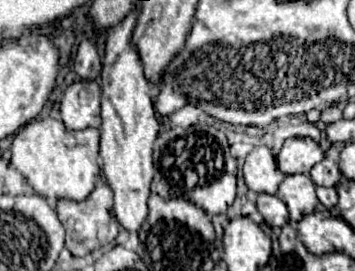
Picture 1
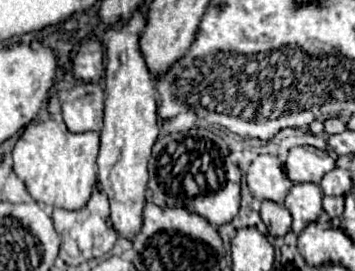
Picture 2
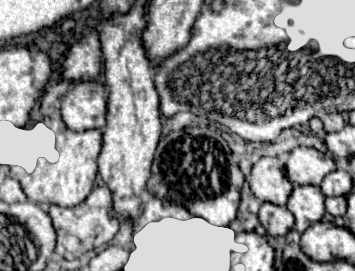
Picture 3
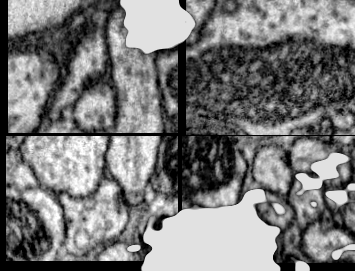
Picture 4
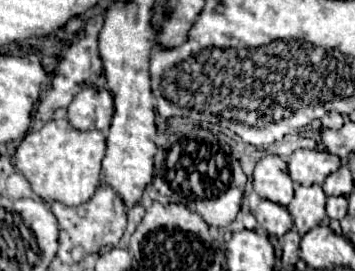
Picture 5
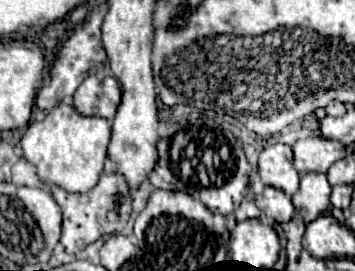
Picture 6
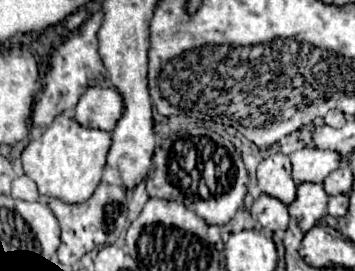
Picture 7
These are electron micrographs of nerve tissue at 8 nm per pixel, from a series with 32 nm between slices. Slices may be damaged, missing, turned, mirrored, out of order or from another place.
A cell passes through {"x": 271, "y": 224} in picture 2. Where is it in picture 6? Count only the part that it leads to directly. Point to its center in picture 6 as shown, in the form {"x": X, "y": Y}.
{"x": 274, "y": 203}

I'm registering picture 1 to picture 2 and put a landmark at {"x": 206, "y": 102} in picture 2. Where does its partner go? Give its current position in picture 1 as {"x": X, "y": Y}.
{"x": 205, "y": 97}

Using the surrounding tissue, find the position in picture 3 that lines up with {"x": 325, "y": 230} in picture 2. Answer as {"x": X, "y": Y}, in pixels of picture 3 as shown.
{"x": 329, "y": 228}

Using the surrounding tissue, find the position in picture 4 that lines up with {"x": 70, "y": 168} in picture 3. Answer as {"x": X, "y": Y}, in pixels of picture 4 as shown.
{"x": 79, "y": 158}

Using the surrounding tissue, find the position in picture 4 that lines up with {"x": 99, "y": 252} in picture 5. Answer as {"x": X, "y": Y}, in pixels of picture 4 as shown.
{"x": 103, "y": 244}

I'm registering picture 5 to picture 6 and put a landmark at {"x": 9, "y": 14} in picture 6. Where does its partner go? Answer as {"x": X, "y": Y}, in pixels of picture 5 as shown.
{"x": 5, "y": 26}

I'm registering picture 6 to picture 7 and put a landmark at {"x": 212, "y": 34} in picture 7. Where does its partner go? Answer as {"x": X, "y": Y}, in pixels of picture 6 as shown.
{"x": 215, "y": 23}

